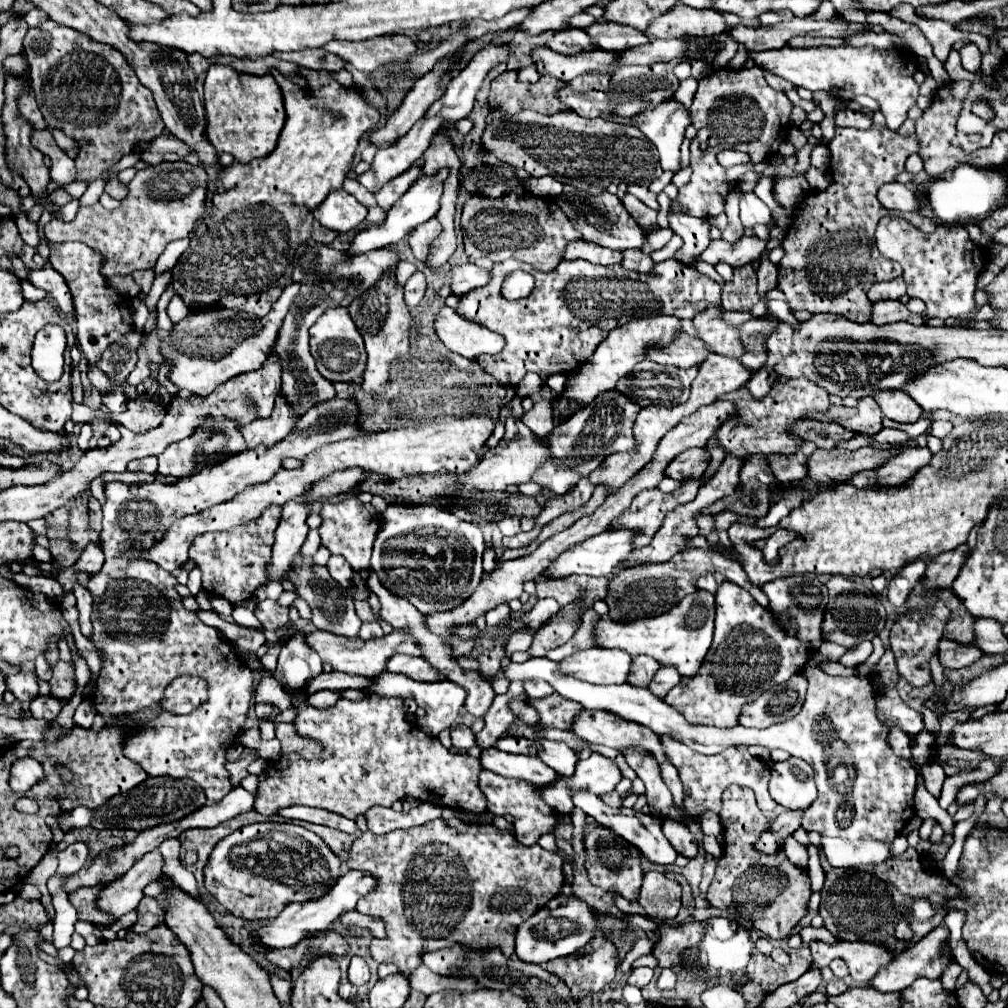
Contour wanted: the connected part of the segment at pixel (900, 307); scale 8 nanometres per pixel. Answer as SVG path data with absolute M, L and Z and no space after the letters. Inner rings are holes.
M877 301L871 305L871 323L873 325L889 325L897 321L907 321L913 325L921 325L923 317L913 315L903 303L899 301Z

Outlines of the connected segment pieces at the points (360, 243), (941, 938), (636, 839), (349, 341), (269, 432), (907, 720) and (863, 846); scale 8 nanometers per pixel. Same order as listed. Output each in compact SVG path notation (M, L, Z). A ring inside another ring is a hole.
M441 169L435 175L421 175L407 189L407 193L391 207L391 211L387 213L387 221L381 227L379 225L373 225L373 227L361 231L355 237L349 253L363 253L363 251L373 251L373 249L387 247L391 243L399 243L407 233L411 233L411 229L415 229L417 225L421 225L421 223L429 221L433 215L437 215L437 211L439 211L439 199L441 199L441 193L443 193L443 183L445 183L447 175L449 175L447 169Z
M937 927L937 929L933 929L933 931L931 931L929 935L925 935L919 943L915 943L915 945L911 945L909 949L901 951L899 955L895 955L889 965L881 967L881 969L877 971L877 975L867 983L867 987L873 987L873 989L877 989L877 991L881 991L881 993L899 993L899 991L907 989L917 977L939 979L941 973L943 973L943 969L951 963L949 957L939 955L939 951L941 951L943 943L947 941L947 937L949 937L949 929L947 929L947 927Z
M571 791L571 797L573 797L573 803L575 807L583 809L587 815L591 815L593 819L597 819L599 825L605 825L609 827L615 835L619 835L621 839L625 839L627 843L631 843L633 847L637 847L641 851L641 855L645 859L649 859L651 863L657 863L657 865L671 865L675 861L675 851L671 851L671 845L667 843L663 831L661 831L661 819L659 817L653 817L653 815L645 815L641 811L629 811L629 809L613 809L613 807L607 807L595 793L589 793L589 791Z
M343 307L327 309L309 329L309 335L311 335L311 355L317 363L319 373L325 379L329 379L331 383L337 383L337 381L353 383L361 377L361 373L365 371L365 363L367 363L365 345L363 345L363 337L359 335L355 323L351 323L347 309Z
M279 397L275 401L275 409L273 409L269 419L249 423L247 427L239 427L241 435L245 437L247 449L255 449L257 445L271 447L277 441L285 439L291 433L293 423L295 423L295 419L293 419L289 409L291 407L287 407L287 403L283 403L283 397Z
M897 689L877 693L877 719L889 727L899 727L907 735L917 735L923 729L923 715L903 703Z
M821 837L821 851L827 857L831 867L851 869L857 865L877 865L889 857L887 843L875 841L847 841L847 839L833 839Z

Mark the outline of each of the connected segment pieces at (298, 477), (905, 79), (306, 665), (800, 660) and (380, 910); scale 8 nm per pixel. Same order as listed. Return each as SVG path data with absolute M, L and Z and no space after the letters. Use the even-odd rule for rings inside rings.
M479 413L467 419L447 419L447 421L431 421L431 423L417 423L417 425L413 423L413 425L395 429L395 431L383 431L383 433L369 435L367 439L359 437L359 439L345 439L345 441L325 445L309 453L301 461L299 469L279 469L267 483L247 487L245 491L241 491L239 495L235 495L233 499L221 505L215 505L201 513L177 519L167 529L163 539L159 539L151 549L135 551L135 555L139 559L157 563L165 571L173 571L181 567L183 561L187 559L187 551L191 547L193 537L203 535L207 531L225 531L237 525L245 525L251 519L257 519L265 507L283 505L287 499L295 495L303 495L303 491L307 491L307 487L311 487L311 483L319 481L321 477L331 475L333 471L353 467L353 465L361 465L367 473L377 473L377 475L385 475L391 479L401 479L409 475L419 475L419 477L451 475L451 473L459 475L461 469L469 469L479 461L479 457L483 455L483 443L491 437L493 429L495 429L495 423L491 415Z
M871 45L867 47L781 47L781 49L767 49L767 51L747 51L747 57L755 61L757 67L777 75L777 77L783 77L787 81L791 81L795 87L803 87L803 89L809 89L809 91L827 91L839 99L851 99L851 95L867 95L871 99L877 101L879 105L879 111L885 115L885 123L887 123L887 129L891 131L897 131L903 121L907 119L907 111L915 105L915 79L913 79L913 73L915 73L915 65L911 63L905 63L901 61L901 55L899 55L899 49L875 49Z
M295 635L291 641L287 641L279 653L277 669L273 677L283 683L283 687L293 695L291 705L297 709L297 717L293 721L295 731L301 737L313 739L321 745L323 753L317 759L305 759L303 755L291 753L281 755L279 761L271 761L267 769L259 775L259 787L255 793L255 811L271 817L277 809L289 807L289 805L309 805L319 807L327 811L335 811L339 815L345 815L347 819L357 819L359 815L365 815L367 809L373 805L391 807L391 803L413 797L431 805L439 807L451 807L451 809L463 809L481 813L487 809L487 799L479 791L479 771L481 763L479 759L468 754L449 753L437 737L425 735L415 723L407 721L407 713L403 709L403 701L397 697L379 697L379 695L365 695L361 701L337 701L333 707L317 709L307 703L307 681L315 679L323 671L323 663L311 647L303 647L303 639Z
M731 581L719 585L715 593L715 611L715 635L699 675L695 679L683 679L685 685L675 685L675 689L667 693L665 701L687 717L689 723L735 727L735 719L739 719L743 705L761 695L761 685L771 683L773 689L799 673L805 667L811 649L797 637L783 635L783 631L775 627L771 613Z
M435 819L431 823L425 823L421 827L411 827L411 829L395 829L387 835L373 835L371 831L365 831L363 835L359 835L353 845L351 845L351 855L349 855L349 861L347 861L347 867L355 867L371 877L377 879L377 885L375 889L361 897L359 903L357 903L357 911L359 913L365 913L365 915L371 915L371 917L379 917L383 919L385 923L385 931L387 931L387 937L385 939L375 939L371 941L371 957L377 961L377 963L393 963L399 967L399 971L413 971L417 969L423 961L421 961L421 955L425 951L429 951L427 947L433 945L433 941L437 939L437 935L423 935L423 933L443 933L447 937L441 937L447 941L447 945L451 943L459 943L467 949L475 949L475 951L489 951L489 949L495 949L499 947L503 955L511 957L513 951L515 951L515 927L519 927L519 923L523 923L523 919L529 919L535 911L539 911L541 907L545 907L553 897L559 895L563 883L565 883L565 877L563 877L563 859L557 855L557 853L551 853L551 851L545 851L543 847L539 845L533 845L533 847L525 847L521 845L515 835L511 831L501 831L493 825L469 825L469 823L463 823L459 819L449 819L449 821L443 821L443 819Z

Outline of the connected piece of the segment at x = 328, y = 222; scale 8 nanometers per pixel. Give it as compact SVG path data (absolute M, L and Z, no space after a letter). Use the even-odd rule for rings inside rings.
M339 189L339 191L333 191L313 211L313 215L323 227L345 233L345 231L355 229L367 217L367 209L353 195Z

